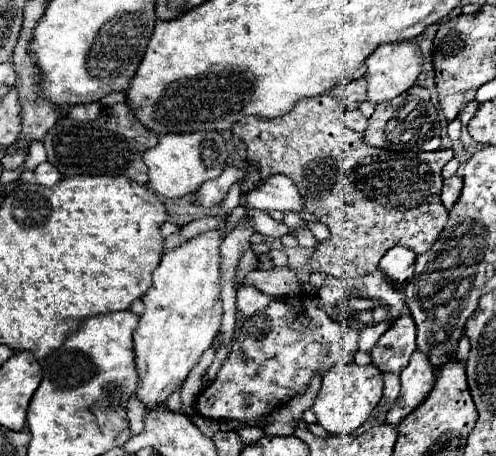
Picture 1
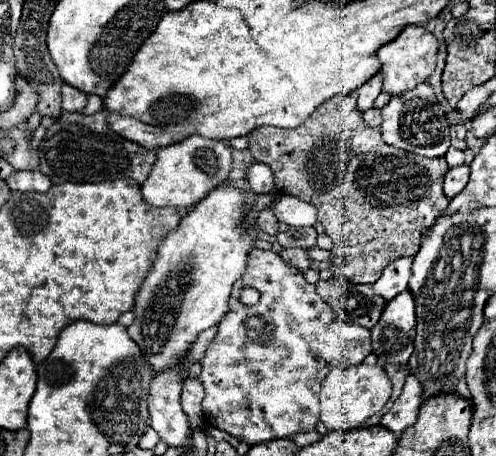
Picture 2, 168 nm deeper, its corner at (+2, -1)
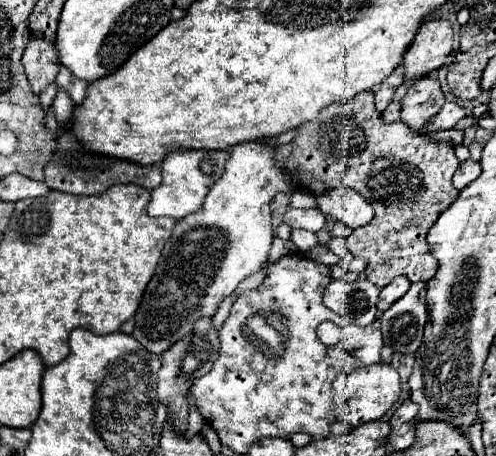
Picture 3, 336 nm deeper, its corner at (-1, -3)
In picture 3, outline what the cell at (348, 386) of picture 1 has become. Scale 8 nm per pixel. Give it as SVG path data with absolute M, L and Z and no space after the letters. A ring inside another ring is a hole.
M377 363L377 365L357 369L349 375L339 375L335 379L333 389L335 389L333 403L335 403L337 417L351 427L357 427L361 423L381 419L393 407L393 403L399 399L401 393L401 381L397 369L393 369L387 363Z

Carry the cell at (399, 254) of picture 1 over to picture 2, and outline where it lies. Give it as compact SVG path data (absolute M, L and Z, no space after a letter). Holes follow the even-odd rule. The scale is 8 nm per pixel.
M398 257L392 261L380 275L380 279L372 285L374 293L384 297L386 301L394 299L402 291L406 291L408 281L412 277L412 261L414 257Z

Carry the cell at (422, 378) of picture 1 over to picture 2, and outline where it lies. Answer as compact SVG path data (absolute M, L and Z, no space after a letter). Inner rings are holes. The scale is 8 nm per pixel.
M410 373L406 377L402 395L392 405L392 409L382 417L382 425L392 433L400 435L406 427L410 427L416 421L422 399L424 399L424 389L420 389L420 381L416 381L416 377L412 377Z

